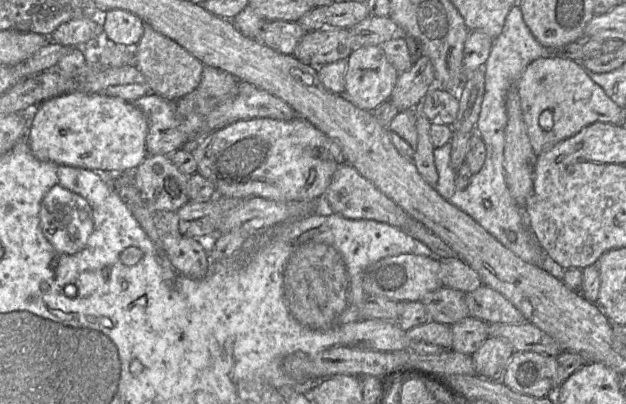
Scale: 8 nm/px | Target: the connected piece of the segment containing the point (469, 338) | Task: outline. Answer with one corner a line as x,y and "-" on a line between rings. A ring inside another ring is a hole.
466,317
451,326
452,350
472,355
489,338
488,323
474,317

